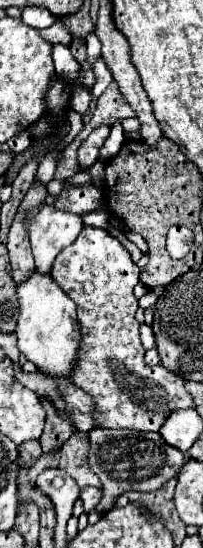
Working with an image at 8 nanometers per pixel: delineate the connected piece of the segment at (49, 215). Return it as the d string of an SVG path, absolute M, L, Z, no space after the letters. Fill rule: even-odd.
M40 205L34 219L28 221L28 235L38 273L48 275L52 271L56 255L80 235L82 227L82 217L62 213L54 209L54 205Z

